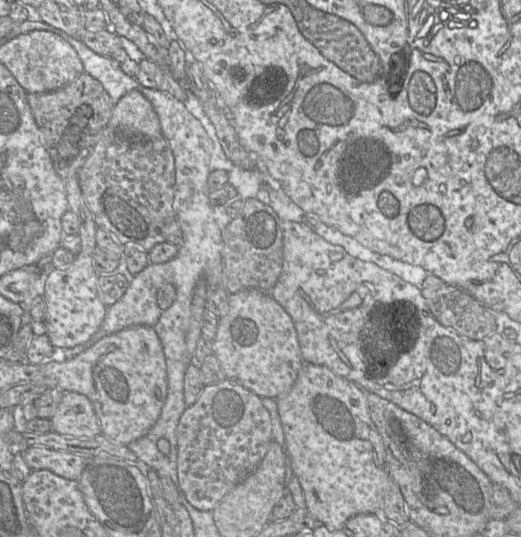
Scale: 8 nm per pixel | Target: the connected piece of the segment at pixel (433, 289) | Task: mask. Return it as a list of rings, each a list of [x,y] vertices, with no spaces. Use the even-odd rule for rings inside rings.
[[[428,274],[419,288],[432,315],[443,326],[472,340],[481,340],[497,333],[496,312],[481,304],[459,287],[446,283],[436,275]]]

